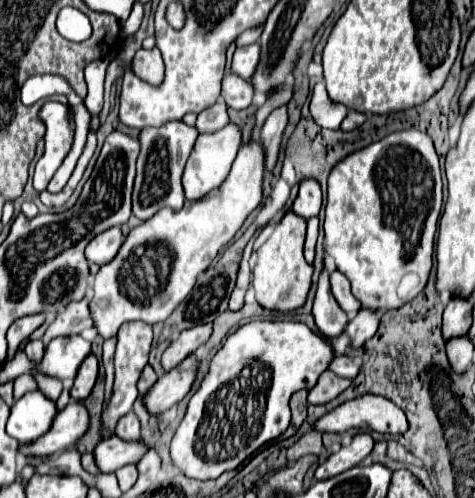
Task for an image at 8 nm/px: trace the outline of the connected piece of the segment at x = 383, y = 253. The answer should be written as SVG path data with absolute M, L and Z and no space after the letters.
M403 130L403 132L393 132L385 136L383 140L357 150L349 154L345 160L341 160L329 174L329 188L327 188L327 206L325 206L325 252L335 260L335 266L339 272L343 272L353 288L353 296L361 300L363 308L379 308L379 310L391 310L399 308L405 302L413 300L427 284L431 266L433 266L433 242L435 242L435 232L437 232L437 220L441 216L441 202L443 202L443 192L441 192L441 172L439 172L439 156L433 148L431 138L425 132L419 130Z

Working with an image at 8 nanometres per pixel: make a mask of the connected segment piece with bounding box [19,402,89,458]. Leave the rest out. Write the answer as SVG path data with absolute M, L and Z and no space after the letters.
M69 402L67 408L55 414L51 428L33 440L31 444L19 446L19 452L27 458L45 458L57 452L63 452L67 446L73 446L87 430L89 414L81 402Z

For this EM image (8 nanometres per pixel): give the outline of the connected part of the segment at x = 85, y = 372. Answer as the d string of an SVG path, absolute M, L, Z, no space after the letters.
M89 354L89 356L81 362L81 366L79 366L79 370L77 370L75 384L73 384L73 388L71 388L71 398L75 398L75 400L85 400L85 398L91 394L95 380L97 380L97 358L95 358L93 354Z

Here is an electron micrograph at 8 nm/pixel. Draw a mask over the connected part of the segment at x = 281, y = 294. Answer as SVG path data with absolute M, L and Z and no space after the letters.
M289 210L279 224L275 224L273 234L265 240L265 244L257 250L257 264L253 266L251 284L255 288L257 302L263 308L289 312L297 310L305 304L307 292L311 288L313 266L303 258L303 242L305 242L305 220Z

